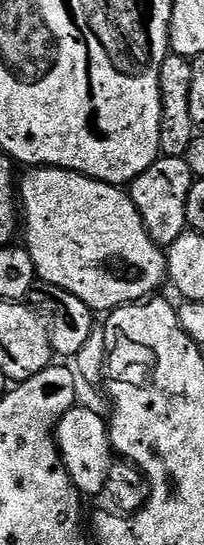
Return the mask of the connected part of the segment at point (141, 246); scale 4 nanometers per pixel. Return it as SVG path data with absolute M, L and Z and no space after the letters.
M36 167L25 173L28 174L25 177L21 176L18 181L18 199L22 204L22 237L24 233L22 241L28 250L30 259L34 259L36 276L39 280L50 283L54 287L62 287L70 291L70 295L78 295L78 299L82 299L82 303L86 303L94 311L100 311L100 309L111 311L120 305L131 305L133 301L142 301L161 292L160 284L168 281L168 259L165 250L156 245L154 239L150 239L138 207L134 207L131 196L121 186L107 185L105 181L96 181L92 177L69 169Z

